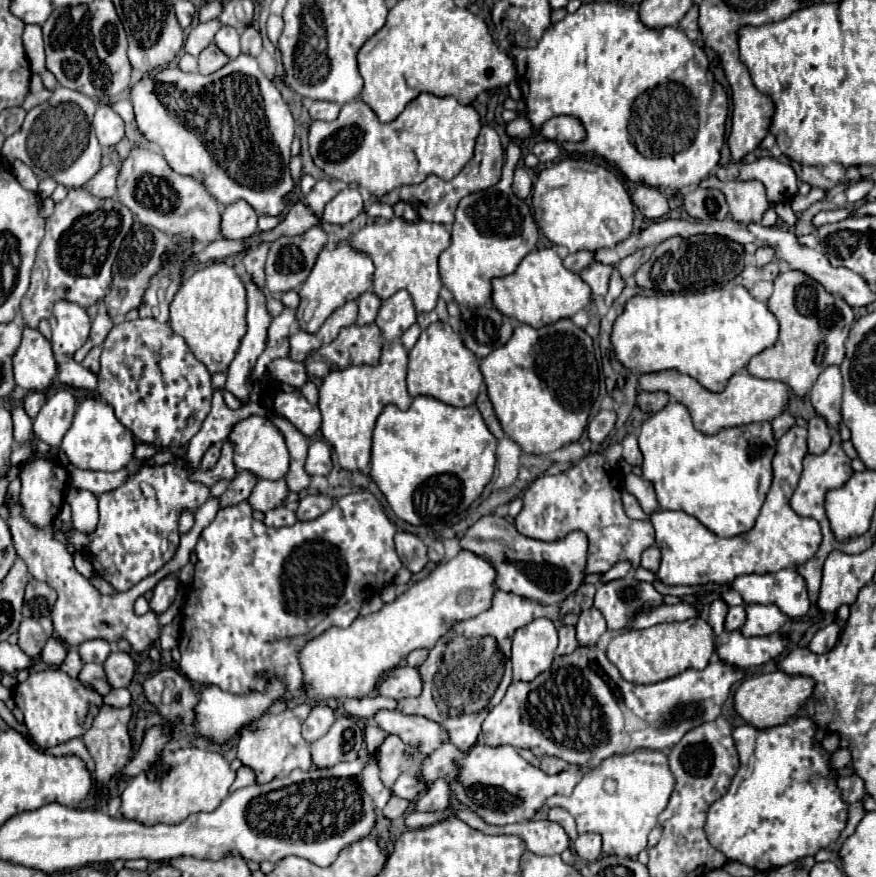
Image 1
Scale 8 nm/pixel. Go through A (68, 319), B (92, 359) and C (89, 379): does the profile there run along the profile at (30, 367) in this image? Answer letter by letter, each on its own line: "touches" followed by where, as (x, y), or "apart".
A: touches (52, 350)
B: apart
C: touches (57, 370)

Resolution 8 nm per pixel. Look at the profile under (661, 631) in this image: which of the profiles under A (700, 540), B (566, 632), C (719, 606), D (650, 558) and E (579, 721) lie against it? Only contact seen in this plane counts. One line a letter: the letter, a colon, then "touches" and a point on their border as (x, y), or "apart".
A: apart
B: apart
C: touches (711, 628)
D: apart
E: touches (655, 681)

